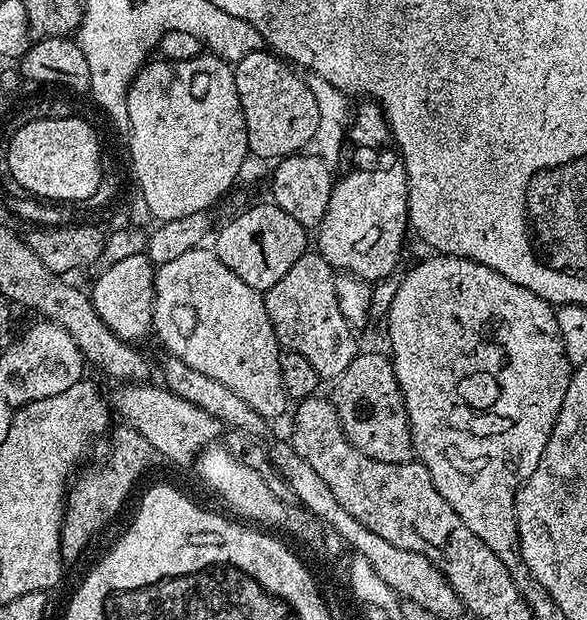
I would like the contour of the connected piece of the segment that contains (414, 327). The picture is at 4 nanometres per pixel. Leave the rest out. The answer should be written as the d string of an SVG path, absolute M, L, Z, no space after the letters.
M429 255L426 261L421 261L402 281L396 282L397 290L389 304L387 320L389 320L389 349L393 370L397 375L397 382L401 388L401 393L405 396L405 410L409 416L409 430L413 439L413 450L415 457L420 464L427 467L427 471L431 475L431 483L435 483L435 491L439 491L439 495L443 495L443 499L447 499L447 503L451 503L451 507L455 511L455 515L459 515L459 519L463 519L463 523L467 523L467 527L471 527L471 531L475 531L475 535L479 535L479 539L483 539L483 543L487 543L487 547L491 547L491 551L495 551L495 555L499 555L499 559L503 563L503 567L512 570L519 563L519 542L517 540L517 493L521 490L526 479L535 471L535 467L539 467L539 459L543 455L543 447L547 447L547 439L551 435L551 431L557 422L559 415L559 407L563 407L563 395L567 395L567 387L571 376L571 366L569 357L565 354L565 344L561 338L559 323L557 322L557 309L550 305L539 295L535 295L535 291L527 291L527 287L519 287L519 283L511 283L511 279L507 279L503 275L499 275L499 271L491 271L491 267L483 267L483 263L472 261L466 257L446 257L444 255Z

